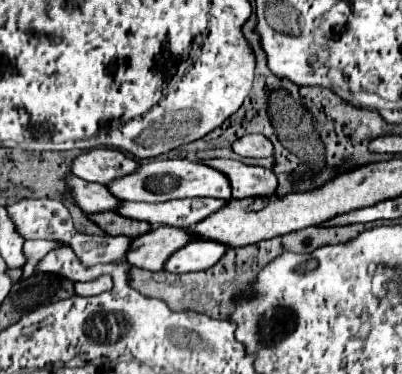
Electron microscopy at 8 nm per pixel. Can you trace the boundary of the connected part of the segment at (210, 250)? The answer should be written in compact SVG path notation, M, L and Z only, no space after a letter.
M189 241L185 247L177 249L167 261L165 271L169 273L191 273L191 271L205 271L221 259L223 251L229 247L221 247L221 243L213 241Z

